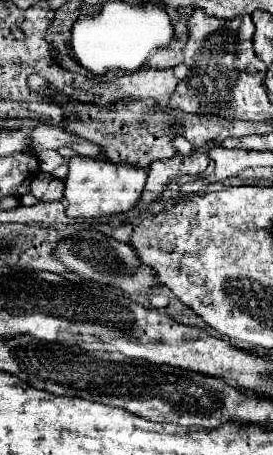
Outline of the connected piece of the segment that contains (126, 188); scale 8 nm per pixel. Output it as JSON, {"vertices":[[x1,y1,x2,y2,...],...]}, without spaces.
{"vertices":[[47,150,38,154,40,171,51,173,61,164,69,166,69,174,65,178,65,200,67,200,67,216,69,218,99,218,129,212,137,206,141,192,145,188,147,174,143,168,135,168,131,164,113,164,87,156,61,156,58,151]]}

